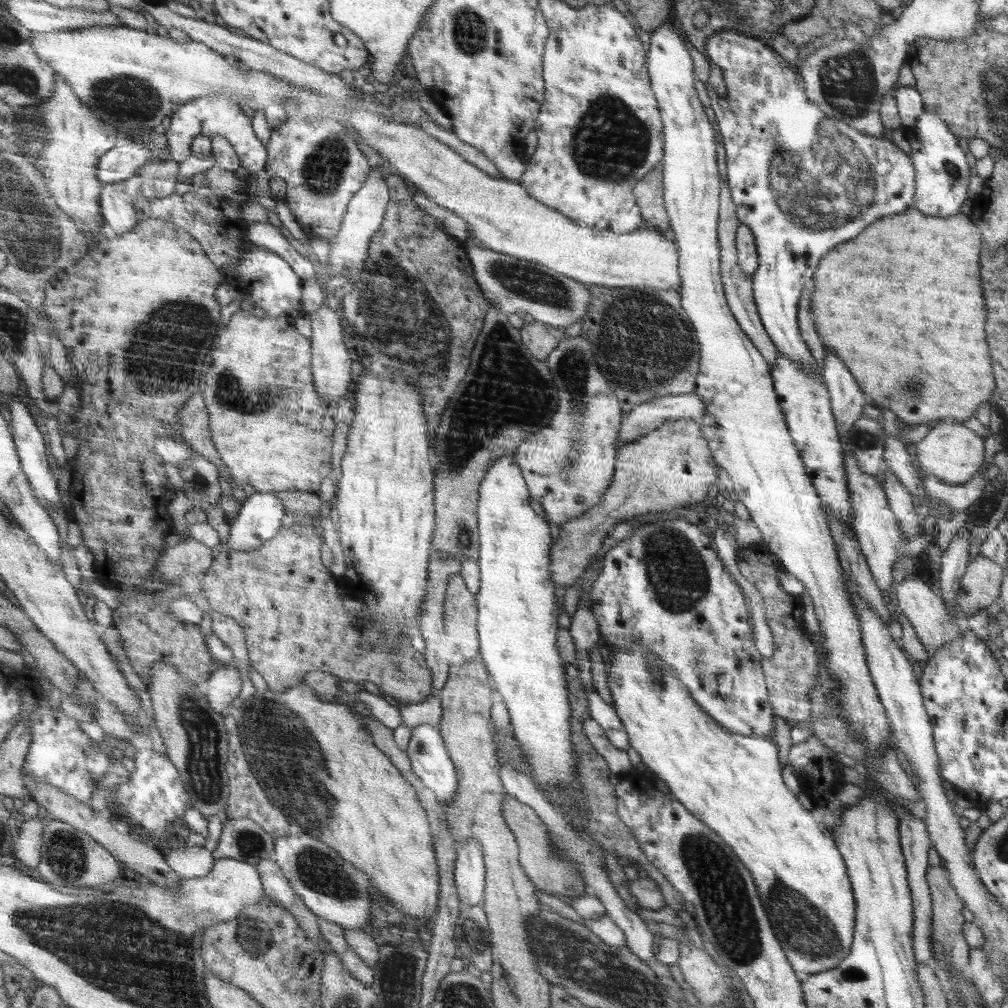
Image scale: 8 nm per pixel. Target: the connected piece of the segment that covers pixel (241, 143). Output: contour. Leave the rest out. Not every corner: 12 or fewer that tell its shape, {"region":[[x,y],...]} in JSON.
{"region":[[191,100],[165,135],[183,163],[197,136],[222,135],[241,172],[267,170],[268,148],[236,101]]}

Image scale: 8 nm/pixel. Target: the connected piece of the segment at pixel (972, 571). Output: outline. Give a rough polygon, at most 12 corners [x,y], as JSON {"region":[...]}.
{"region":[[982,554],[957,590],[965,618],[999,602],[1004,575]]}

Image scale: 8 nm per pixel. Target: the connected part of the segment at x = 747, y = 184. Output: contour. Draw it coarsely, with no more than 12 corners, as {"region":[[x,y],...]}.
{"region":[[755,37],[705,87],[778,353],[818,263],[915,200],[888,135],[827,117]]}

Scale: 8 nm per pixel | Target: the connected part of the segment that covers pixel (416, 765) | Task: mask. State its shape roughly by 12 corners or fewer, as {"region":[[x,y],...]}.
{"region":[[437,727],[413,728],[411,770],[446,806],[460,777]]}

